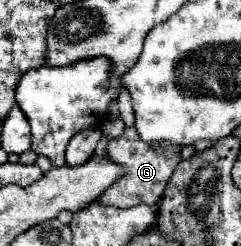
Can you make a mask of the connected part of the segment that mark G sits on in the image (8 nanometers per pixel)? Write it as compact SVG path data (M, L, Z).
M130 126L122 132L120 138L114 138L106 146L106 156L122 166L122 178L116 180L100 198L100 204L112 204L116 208L132 208L136 204L152 204L162 198L164 188L176 168L180 158L180 146L172 142L160 142L160 144L148 144L142 142L136 128Z

